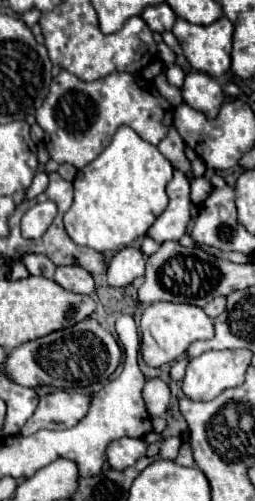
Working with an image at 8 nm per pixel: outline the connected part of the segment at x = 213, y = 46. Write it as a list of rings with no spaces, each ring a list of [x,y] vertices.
[[[227,17],[217,19],[213,25],[191,25],[185,19],[177,19],[173,35],[193,69],[213,77],[229,71],[233,23]]]

